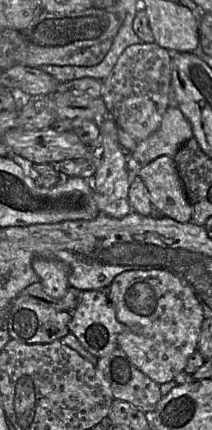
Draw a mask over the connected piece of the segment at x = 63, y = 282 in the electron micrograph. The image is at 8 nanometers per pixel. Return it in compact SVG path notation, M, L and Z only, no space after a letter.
M36 258L32 267L39 277L44 291L54 299L63 298L70 285L68 282L69 267L57 260Z

